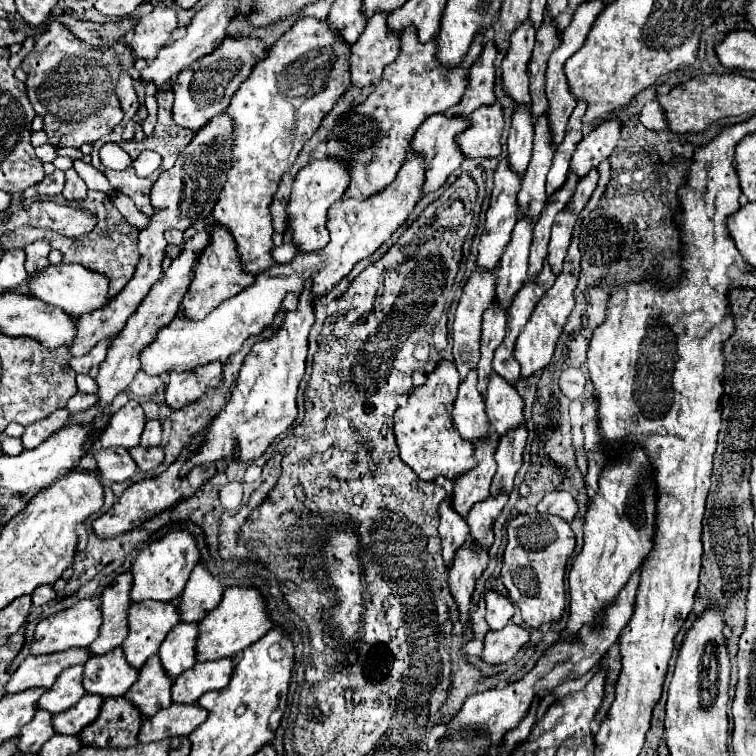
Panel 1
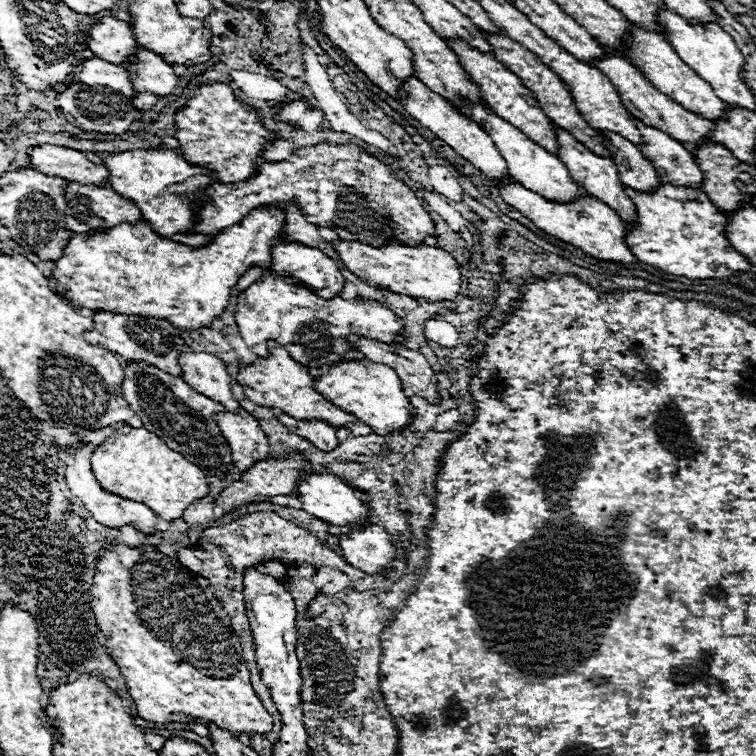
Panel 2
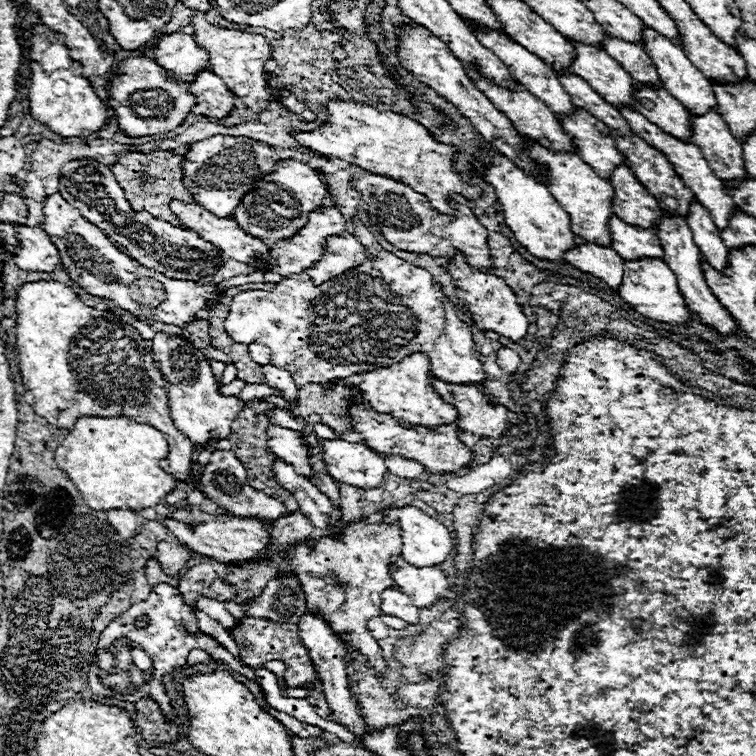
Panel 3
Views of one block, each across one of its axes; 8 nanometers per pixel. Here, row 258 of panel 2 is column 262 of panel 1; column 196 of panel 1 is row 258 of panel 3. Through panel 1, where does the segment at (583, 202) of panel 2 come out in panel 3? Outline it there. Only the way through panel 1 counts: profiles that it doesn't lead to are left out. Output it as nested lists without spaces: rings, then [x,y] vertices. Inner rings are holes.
[[[662,258],[624,260],[624,280],[622,280],[618,292],[626,304],[630,304],[636,312],[640,312],[642,316],[648,316],[652,320],[668,322],[668,324],[684,324],[690,320],[686,302],[676,284],[676,276]]]

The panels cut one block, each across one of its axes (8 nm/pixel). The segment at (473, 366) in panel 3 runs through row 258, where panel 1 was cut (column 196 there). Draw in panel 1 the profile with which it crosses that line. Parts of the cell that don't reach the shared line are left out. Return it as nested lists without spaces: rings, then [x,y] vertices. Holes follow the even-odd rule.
[[[210,362],[206,366],[196,366],[188,372],[172,372],[166,386],[166,404],[172,410],[180,410],[188,404],[194,404],[208,390],[218,390],[224,382],[222,370],[222,362]]]

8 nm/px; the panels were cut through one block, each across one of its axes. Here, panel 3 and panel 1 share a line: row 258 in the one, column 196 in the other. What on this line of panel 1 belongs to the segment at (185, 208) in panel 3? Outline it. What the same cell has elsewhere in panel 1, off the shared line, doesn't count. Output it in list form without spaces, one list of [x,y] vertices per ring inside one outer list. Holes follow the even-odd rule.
[[[204,226],[204,228],[198,230],[198,234],[196,234],[190,242],[184,244],[182,254],[180,254],[176,260],[172,260],[172,266],[164,272],[162,280],[152,286],[152,290],[148,292],[148,296],[144,298],[144,302],[142,302],[142,304],[138,306],[138,310],[128,318],[124,330],[122,330],[122,332],[116,336],[116,340],[112,342],[112,346],[110,346],[110,350],[108,350],[108,356],[106,356],[106,360],[100,364],[100,372],[98,372],[98,376],[96,376],[96,382],[98,382],[98,392],[96,392],[96,396],[98,396],[98,406],[100,406],[100,408],[106,410],[106,408],[112,404],[114,396],[120,394],[120,392],[124,392],[124,390],[132,384],[136,372],[140,370],[140,360],[138,360],[138,356],[140,356],[142,348],[146,348],[148,344],[152,344],[152,340],[156,338],[156,332],[158,332],[160,328],[164,328],[164,324],[172,322],[172,318],[178,314],[180,300],[184,298],[184,294],[186,294],[186,290],[188,290],[190,282],[192,282],[194,266],[196,266],[198,256],[200,256],[200,252],[204,250],[206,244],[208,244],[208,228]]]

